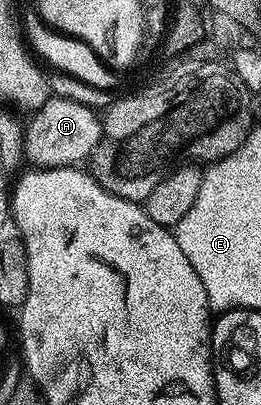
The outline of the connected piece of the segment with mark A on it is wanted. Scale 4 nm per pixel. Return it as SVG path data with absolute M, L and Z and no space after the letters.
M50 96L38 110L32 111L25 128L24 157L33 161L32 165L46 170L73 168L84 163L93 153L101 139L102 119L89 106L76 102L73 98Z

